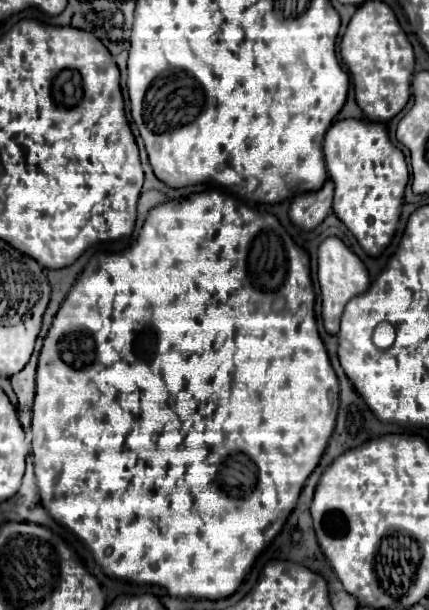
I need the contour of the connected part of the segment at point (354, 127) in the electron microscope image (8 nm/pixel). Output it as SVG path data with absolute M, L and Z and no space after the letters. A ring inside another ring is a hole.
M342 119L336 121L324 137L324 157L328 175L336 185L334 213L368 255L380 255L396 231L404 189L410 179L404 153L392 145L384 123Z

